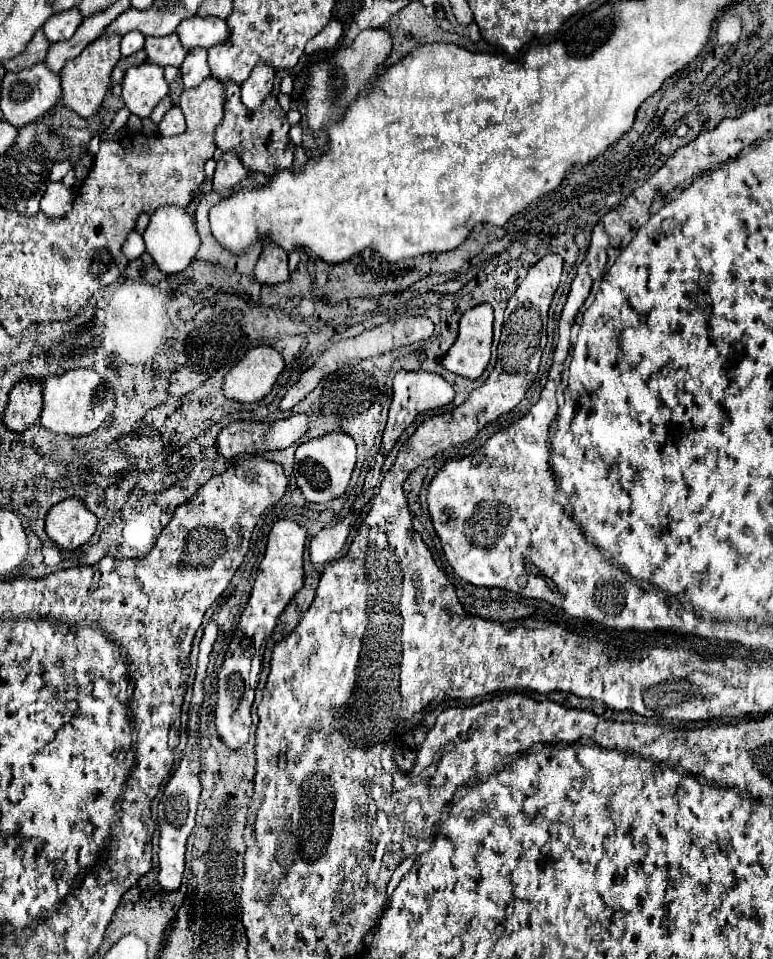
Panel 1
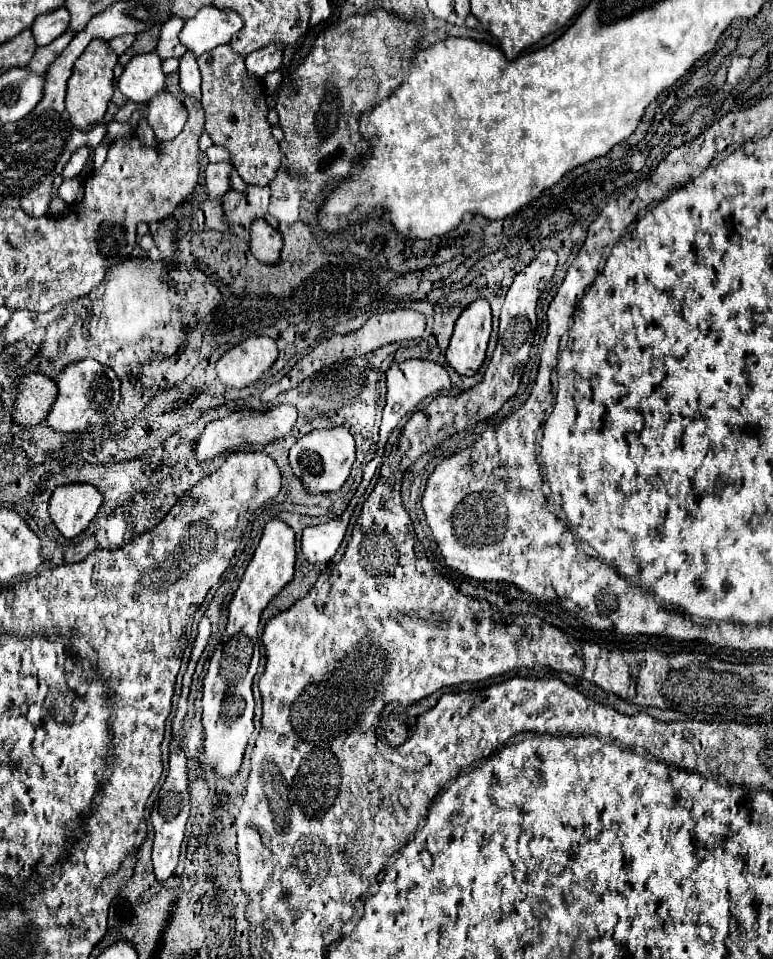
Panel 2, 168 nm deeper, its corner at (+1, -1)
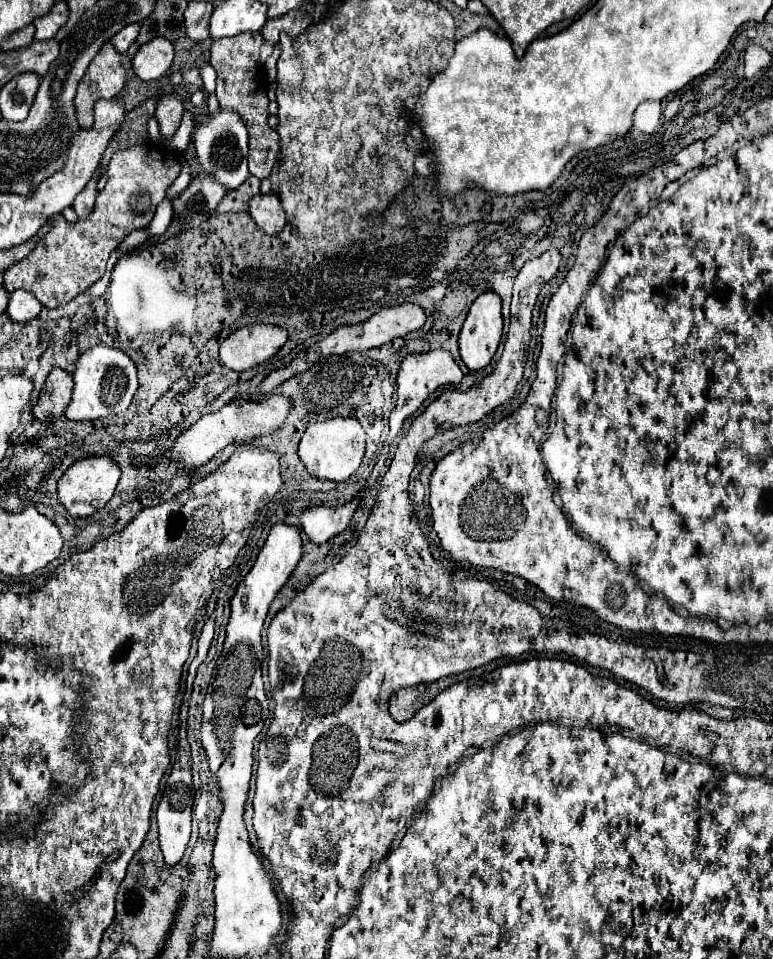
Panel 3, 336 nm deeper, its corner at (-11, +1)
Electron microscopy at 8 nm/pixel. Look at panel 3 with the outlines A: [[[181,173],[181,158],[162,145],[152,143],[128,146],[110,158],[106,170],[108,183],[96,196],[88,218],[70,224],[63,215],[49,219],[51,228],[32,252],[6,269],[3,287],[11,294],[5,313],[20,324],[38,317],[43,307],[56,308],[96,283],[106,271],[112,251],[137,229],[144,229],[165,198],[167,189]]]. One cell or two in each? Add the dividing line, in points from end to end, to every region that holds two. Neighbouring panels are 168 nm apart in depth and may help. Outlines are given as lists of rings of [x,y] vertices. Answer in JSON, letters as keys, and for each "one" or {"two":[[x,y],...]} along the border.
{"A":{"two":[[11,294],[18,288],[25,288],[43,306]]}}

